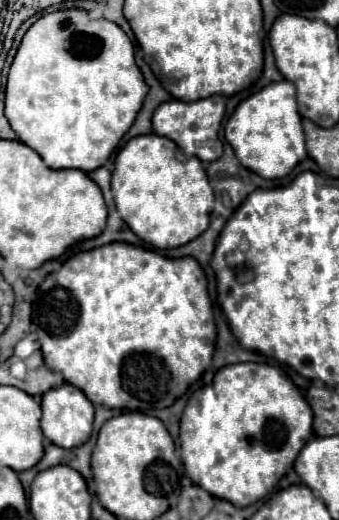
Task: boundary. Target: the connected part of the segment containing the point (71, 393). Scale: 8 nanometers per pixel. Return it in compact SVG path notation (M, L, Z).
M63 383L61 387L51 389L49 393L43 395L41 407L43 407L43 419L41 419L43 435L51 443L55 443L57 447L75 449L75 447L81 447L91 437L91 431L93 431L93 403L77 387L73 387L69 383Z

